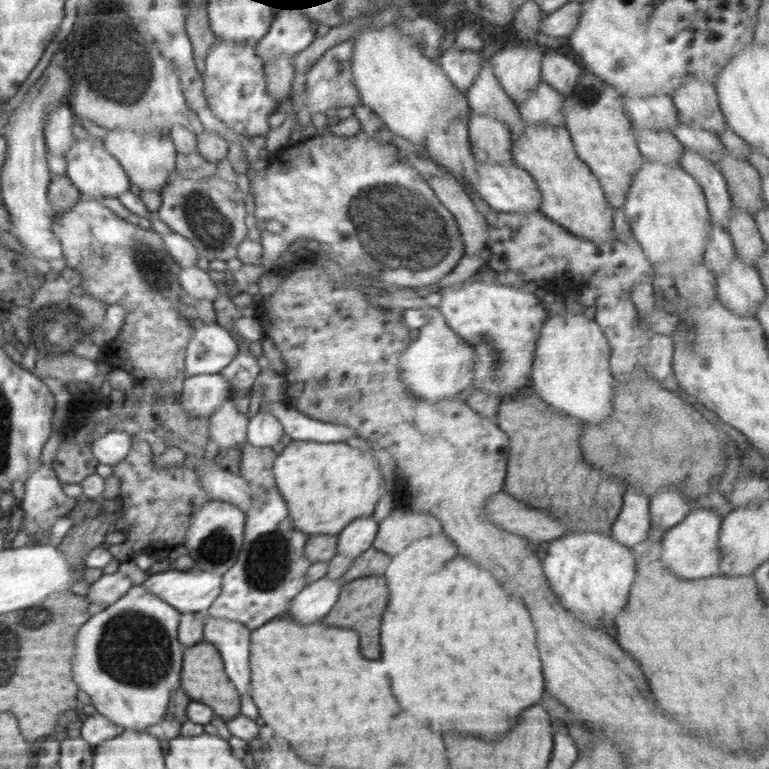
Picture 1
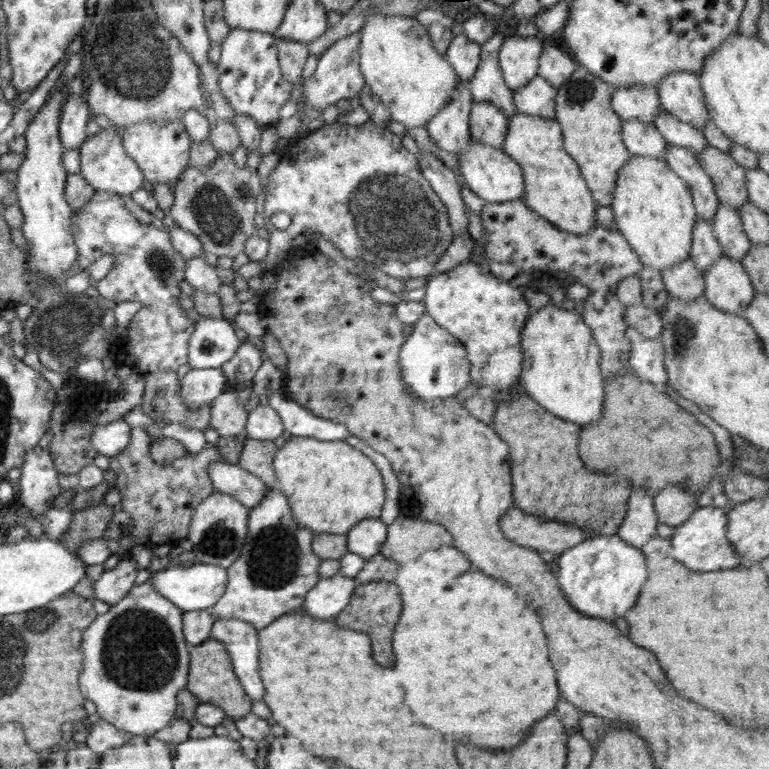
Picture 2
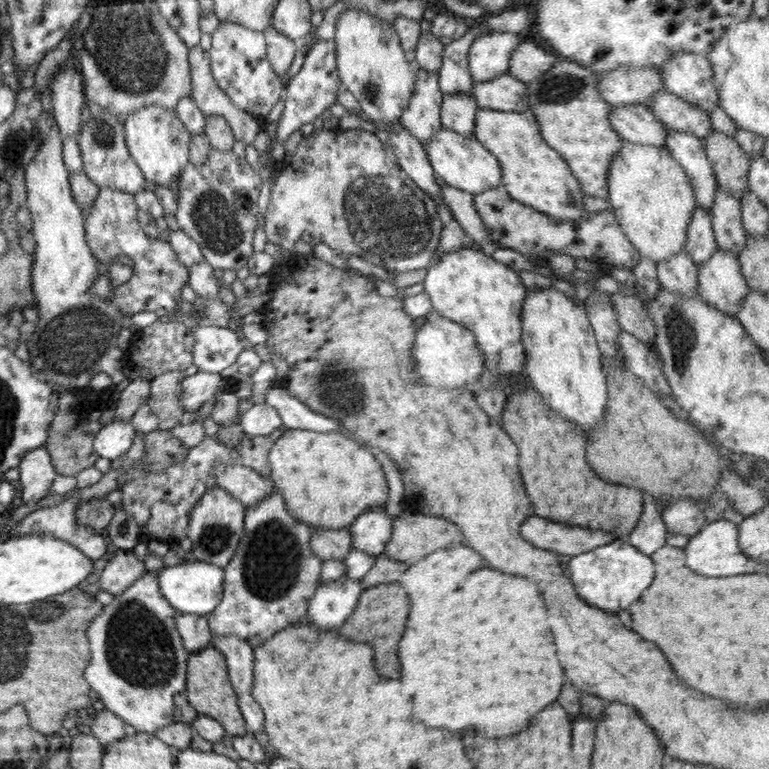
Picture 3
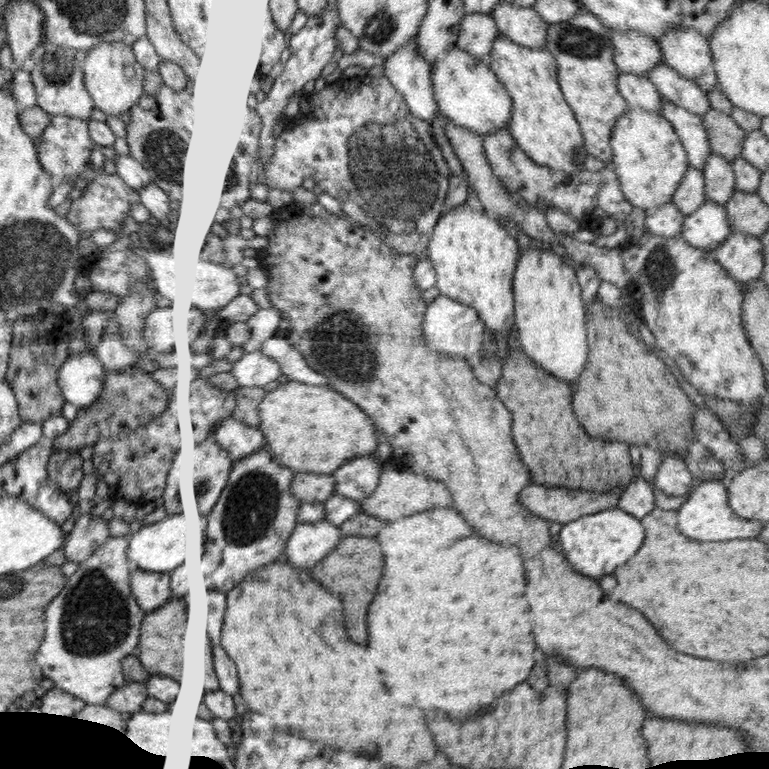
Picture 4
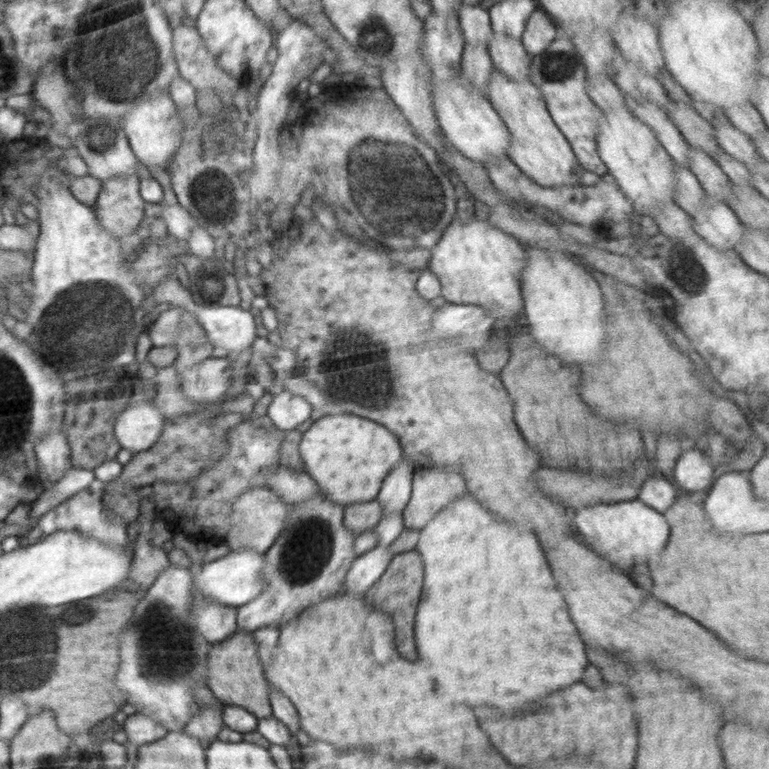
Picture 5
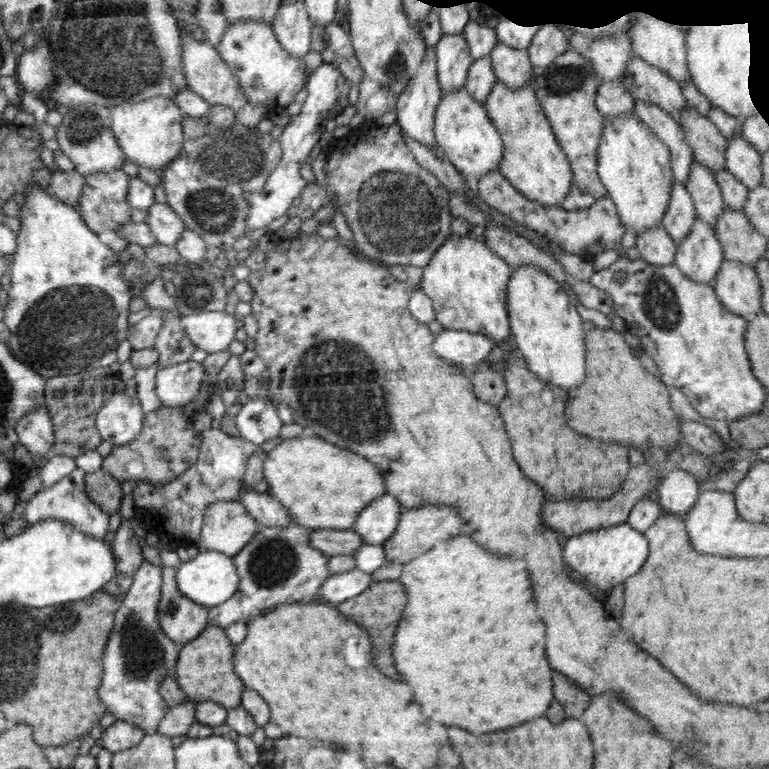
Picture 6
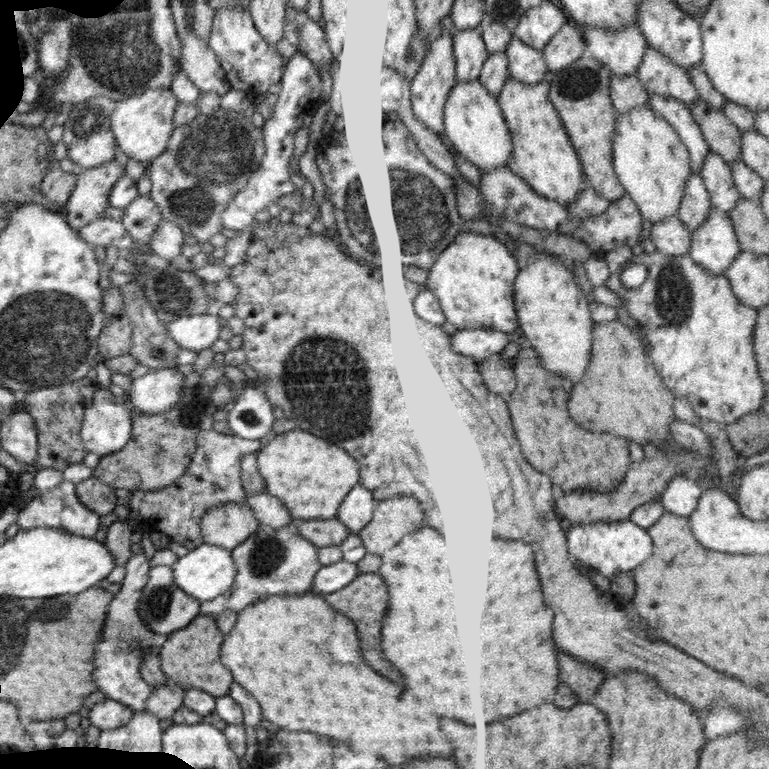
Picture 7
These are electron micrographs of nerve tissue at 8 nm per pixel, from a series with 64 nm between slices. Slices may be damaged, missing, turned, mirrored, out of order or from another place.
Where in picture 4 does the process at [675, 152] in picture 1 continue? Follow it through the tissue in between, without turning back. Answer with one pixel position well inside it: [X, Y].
[638, 93]

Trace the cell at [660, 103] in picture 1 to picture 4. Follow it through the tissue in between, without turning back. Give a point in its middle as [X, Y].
[637, 52]

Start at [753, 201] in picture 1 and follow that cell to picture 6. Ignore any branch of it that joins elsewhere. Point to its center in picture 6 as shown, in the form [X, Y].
[709, 147]

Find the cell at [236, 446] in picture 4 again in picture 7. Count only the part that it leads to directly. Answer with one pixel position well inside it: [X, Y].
[269, 510]

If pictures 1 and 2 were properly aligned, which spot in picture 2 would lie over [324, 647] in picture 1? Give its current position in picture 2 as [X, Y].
[335, 649]

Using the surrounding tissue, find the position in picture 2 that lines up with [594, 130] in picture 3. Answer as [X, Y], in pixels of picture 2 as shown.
[601, 134]

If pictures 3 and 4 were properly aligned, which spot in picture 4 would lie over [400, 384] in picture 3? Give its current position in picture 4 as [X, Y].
[402, 355]

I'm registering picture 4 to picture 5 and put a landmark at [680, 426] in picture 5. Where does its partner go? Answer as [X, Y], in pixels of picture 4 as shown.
[659, 430]

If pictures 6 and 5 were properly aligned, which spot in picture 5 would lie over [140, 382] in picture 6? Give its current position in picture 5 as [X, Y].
[161, 381]

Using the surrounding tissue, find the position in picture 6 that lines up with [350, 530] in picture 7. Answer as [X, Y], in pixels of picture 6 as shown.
[370, 538]

